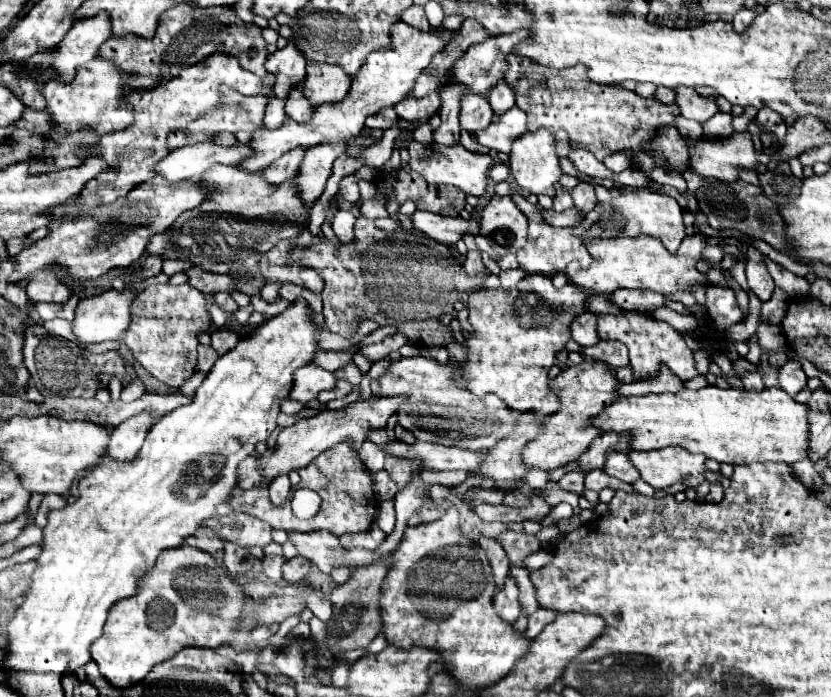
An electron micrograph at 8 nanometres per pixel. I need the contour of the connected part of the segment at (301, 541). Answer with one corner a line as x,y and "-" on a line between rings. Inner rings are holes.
310,531
310,533
288,533
288,539
296,547
296,553
304,559
310,559
326,575
332,567
342,565
344,547
338,537
328,531

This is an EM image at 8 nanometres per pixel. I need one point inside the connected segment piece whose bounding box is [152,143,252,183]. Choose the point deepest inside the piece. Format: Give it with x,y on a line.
190,162

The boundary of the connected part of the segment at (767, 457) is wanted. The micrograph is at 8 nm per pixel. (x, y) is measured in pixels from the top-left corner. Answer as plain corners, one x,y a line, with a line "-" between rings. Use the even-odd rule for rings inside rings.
704,387
698,391
680,389
676,393
618,397
592,419
592,425
602,433
630,435
632,451
678,445
686,451
702,453
718,463
750,465
756,461
776,461
792,465
806,459
806,415
806,405
796,403
778,387
764,389
760,393

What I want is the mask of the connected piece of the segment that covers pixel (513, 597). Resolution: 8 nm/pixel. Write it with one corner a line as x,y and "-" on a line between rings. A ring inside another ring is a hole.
506,579
504,587
496,593
494,597
494,611
500,619
506,623
514,623
520,615
520,605
518,605
518,591
512,579

